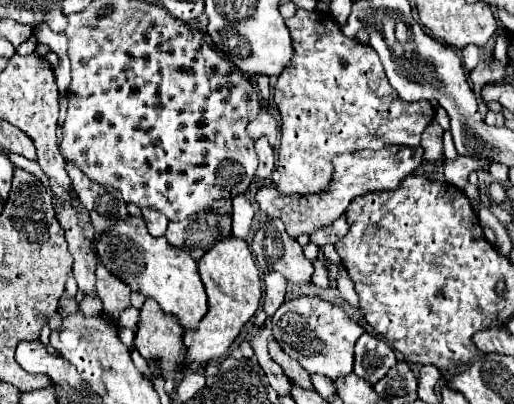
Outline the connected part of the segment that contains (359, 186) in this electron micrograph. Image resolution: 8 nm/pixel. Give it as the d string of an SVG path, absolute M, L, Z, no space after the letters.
M384 146L380 150L366 148L352 154L340 154L334 158L334 178L326 192L312 194L312 196L282 196L276 192L274 182L268 182L258 190L256 202L266 216L282 220L286 226L286 232L292 238L298 238L300 234L312 234L328 226L330 222L334 222L338 216L344 214L344 210L348 208L354 196L366 194L370 190L396 190L406 176L414 174L414 170L422 164L422 160L424 160L422 146L418 148Z

